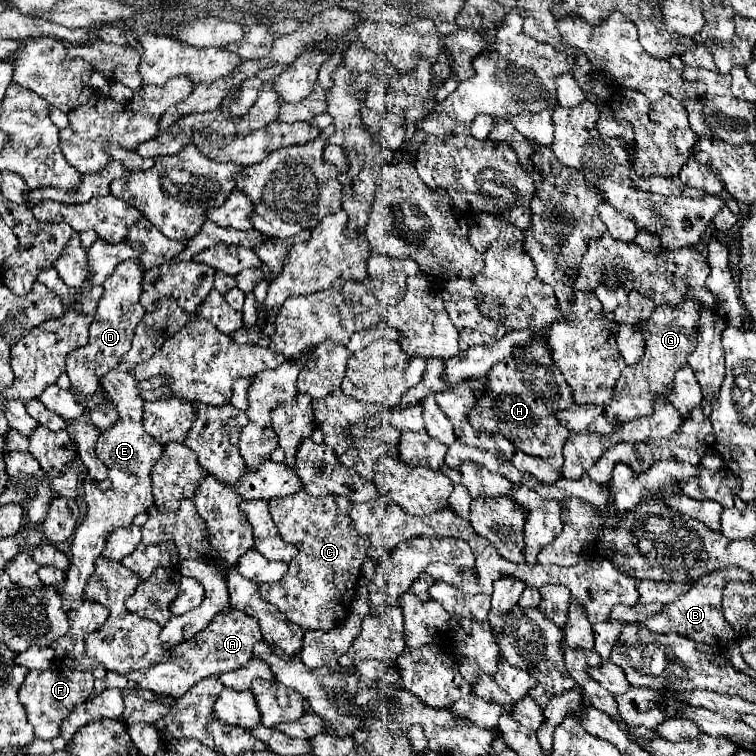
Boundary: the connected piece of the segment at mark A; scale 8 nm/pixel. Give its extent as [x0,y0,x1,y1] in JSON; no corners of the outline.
[95,607,261,697]

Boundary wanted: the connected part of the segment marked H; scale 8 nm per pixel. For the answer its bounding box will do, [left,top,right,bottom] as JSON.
[469,341,575,471]

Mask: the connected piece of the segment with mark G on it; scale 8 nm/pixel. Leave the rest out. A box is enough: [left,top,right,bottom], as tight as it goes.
[605,297,703,423]

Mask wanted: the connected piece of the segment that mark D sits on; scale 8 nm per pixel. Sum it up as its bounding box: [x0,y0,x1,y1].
[67,259,145,395]

